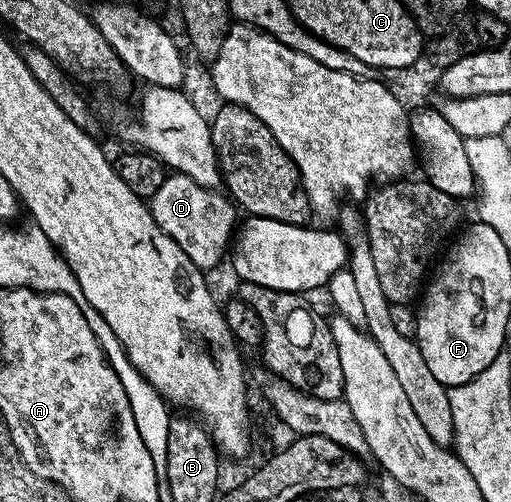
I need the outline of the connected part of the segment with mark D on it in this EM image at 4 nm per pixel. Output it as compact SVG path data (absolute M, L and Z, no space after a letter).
M169 174L148 205L159 230L172 238L197 268L210 270L226 259L239 217L234 201L224 191L204 188L180 174Z

